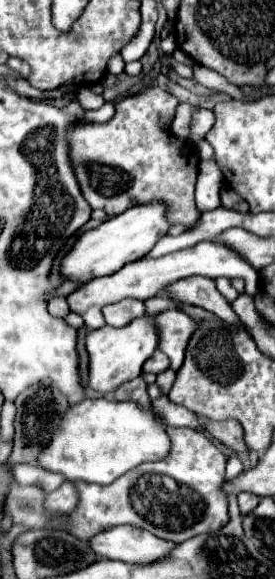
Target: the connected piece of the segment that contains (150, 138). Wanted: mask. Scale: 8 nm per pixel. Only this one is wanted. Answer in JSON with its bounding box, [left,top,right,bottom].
[69,85,201,229]

